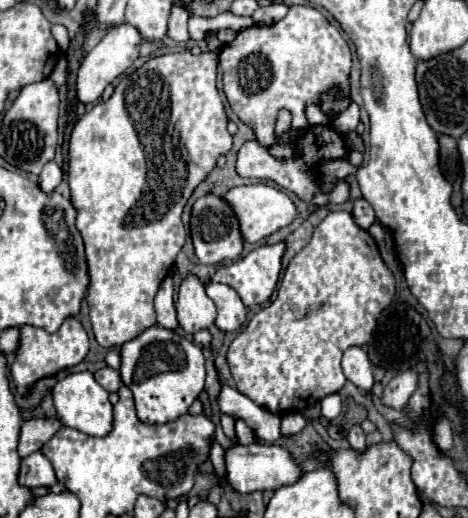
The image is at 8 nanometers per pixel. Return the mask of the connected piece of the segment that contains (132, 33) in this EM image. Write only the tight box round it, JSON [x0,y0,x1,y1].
[77,22,143,104]

